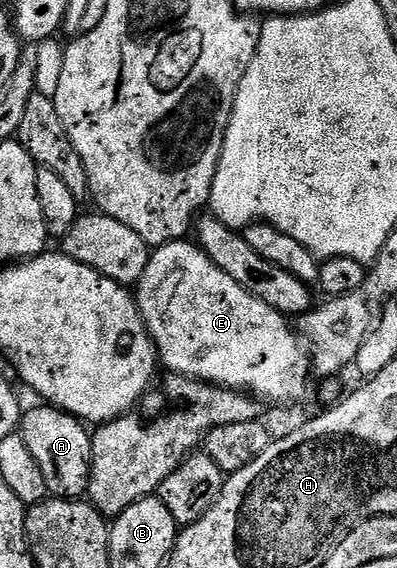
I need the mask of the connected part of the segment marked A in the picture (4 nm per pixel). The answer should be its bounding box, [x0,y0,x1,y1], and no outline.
[19,404,93,500]

